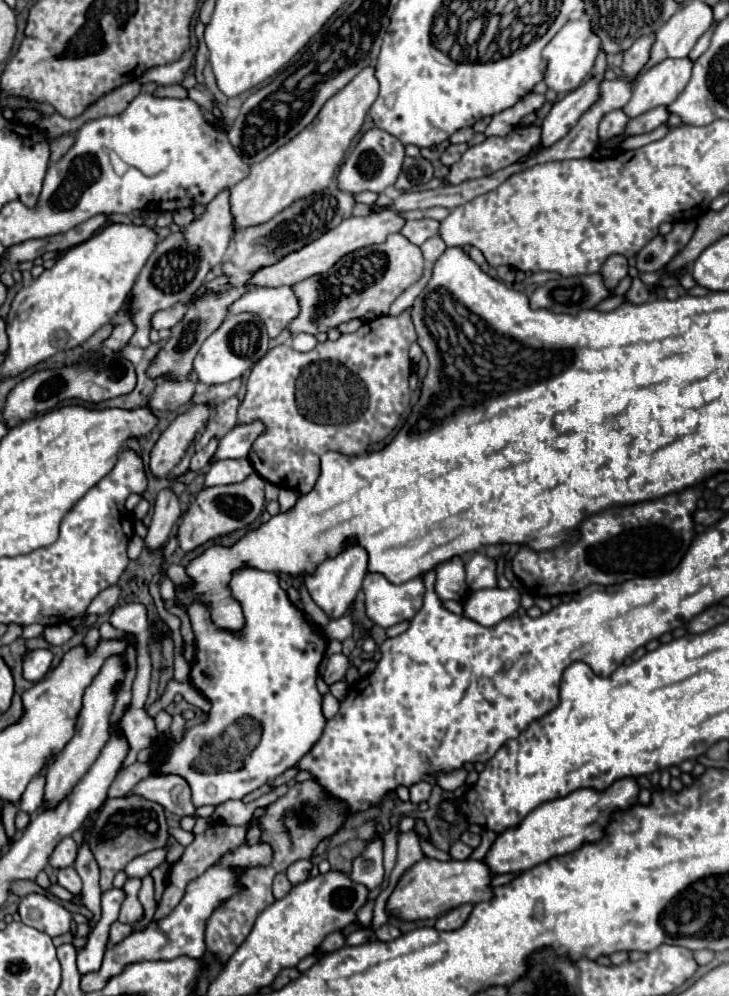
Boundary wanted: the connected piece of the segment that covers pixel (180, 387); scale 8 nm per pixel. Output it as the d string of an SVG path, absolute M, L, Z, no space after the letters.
M164 380L154 388L154 392L148 396L146 406L150 410L176 410L190 402L194 396L196 382L194 380Z

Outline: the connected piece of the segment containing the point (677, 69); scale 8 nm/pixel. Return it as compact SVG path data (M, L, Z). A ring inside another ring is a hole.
M668 58L648 68L634 86L630 102L622 108L630 118L656 106L668 106L690 80L694 62L690 58Z

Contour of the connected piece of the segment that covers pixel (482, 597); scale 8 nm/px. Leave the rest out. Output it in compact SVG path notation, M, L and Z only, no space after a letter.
M484 588L470 594L464 604L464 616L482 626L494 626L520 608L520 598L520 588Z

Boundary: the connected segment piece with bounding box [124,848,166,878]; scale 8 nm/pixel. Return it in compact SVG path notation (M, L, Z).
M158 848L158 850L152 850L148 854L142 854L138 856L136 860L132 860L124 872L128 878L144 878L146 874L150 874L156 866L160 866L166 858L166 850L164 848Z

